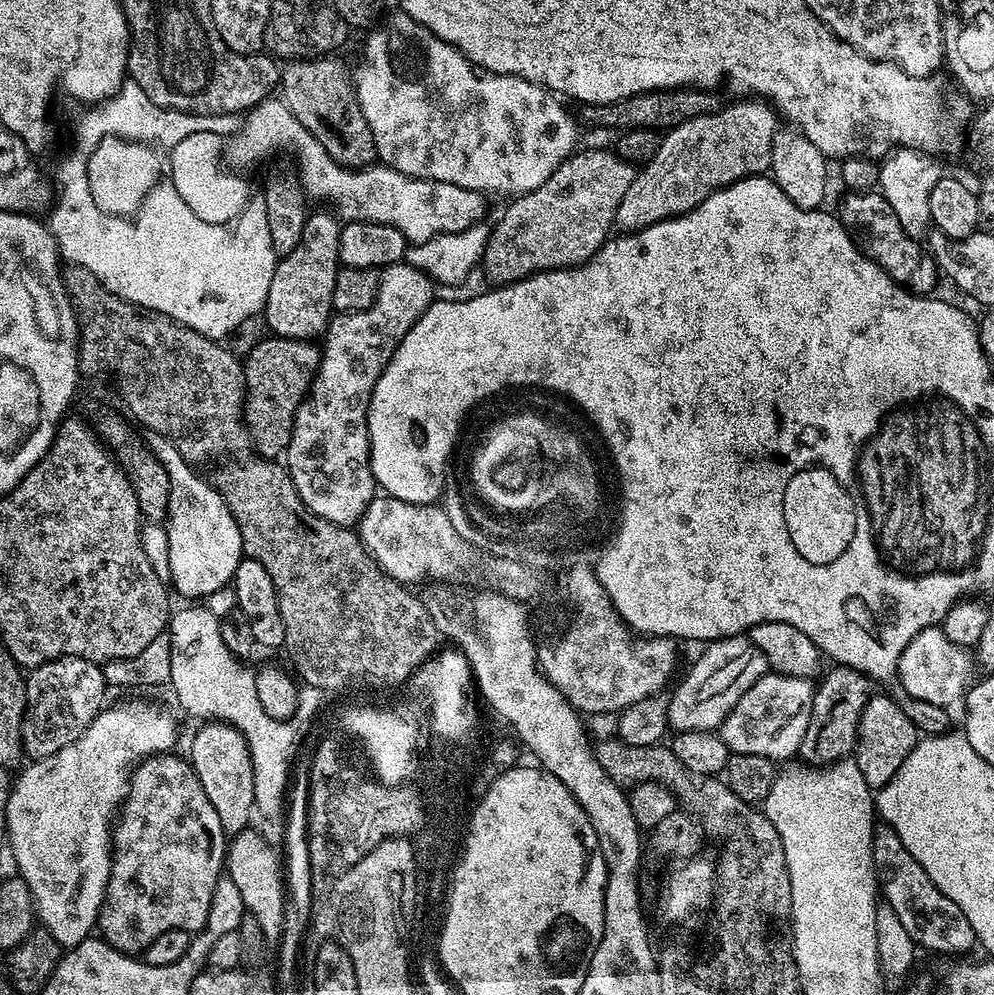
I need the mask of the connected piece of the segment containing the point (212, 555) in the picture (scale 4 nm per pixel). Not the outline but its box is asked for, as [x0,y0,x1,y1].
[146,430,244,598]

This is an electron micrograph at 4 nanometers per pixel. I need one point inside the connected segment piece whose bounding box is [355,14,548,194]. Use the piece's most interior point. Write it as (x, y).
(432, 115)

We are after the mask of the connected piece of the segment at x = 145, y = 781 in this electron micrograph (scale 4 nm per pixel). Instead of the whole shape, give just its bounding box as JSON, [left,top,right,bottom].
[98,754,226,954]

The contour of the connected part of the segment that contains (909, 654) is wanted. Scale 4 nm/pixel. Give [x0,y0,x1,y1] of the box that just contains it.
[898,627,974,708]

